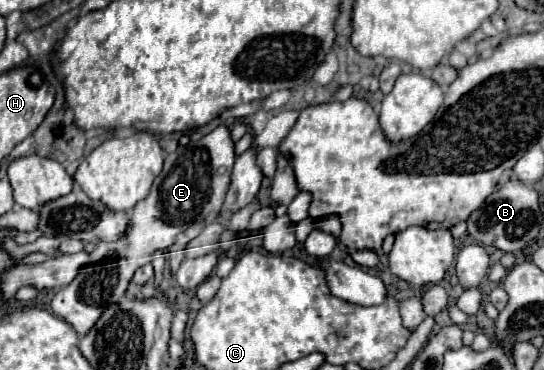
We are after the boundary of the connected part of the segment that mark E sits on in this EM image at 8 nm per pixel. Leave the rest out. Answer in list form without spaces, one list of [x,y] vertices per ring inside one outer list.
[[[218,126],[198,142],[178,146],[176,152],[168,154],[160,176],[152,182],[150,194],[132,208],[124,236],[116,242],[96,244],[96,248],[90,252],[92,260],[82,266],[78,276],[54,296],[50,304],[54,314],[72,324],[80,336],[86,336],[94,322],[98,322],[102,316],[102,310],[126,294],[134,272],[140,266],[152,262],[156,250],[172,246],[180,232],[184,232],[194,222],[202,222],[210,212],[220,212],[226,190],[230,186],[234,160],[234,142],[226,126]]]

